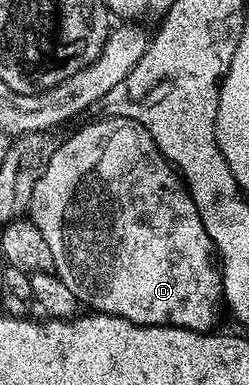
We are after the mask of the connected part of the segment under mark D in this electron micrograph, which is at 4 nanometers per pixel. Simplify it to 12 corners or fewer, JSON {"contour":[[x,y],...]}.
{"contour":[[121,116],[61,139],[30,219],[92,312],[190,332],[222,277]]}

